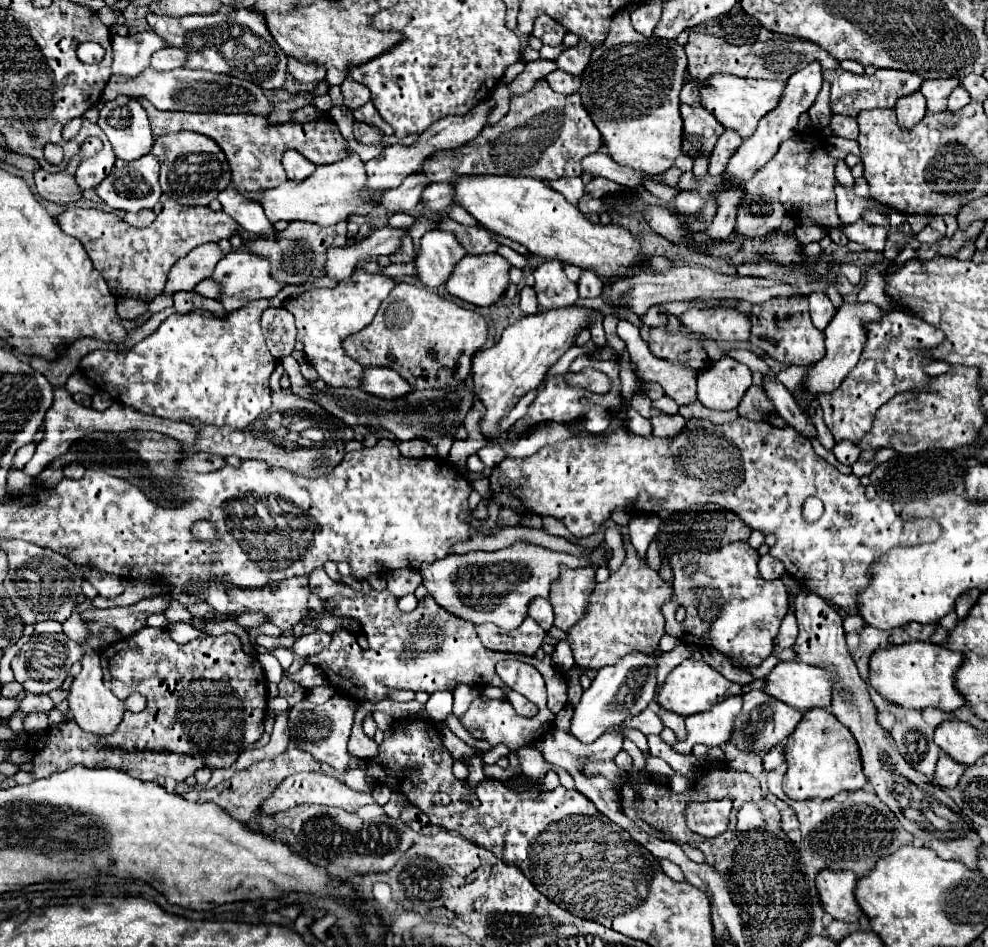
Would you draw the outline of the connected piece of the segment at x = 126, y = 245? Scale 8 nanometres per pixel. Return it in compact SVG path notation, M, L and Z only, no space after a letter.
M173 200L165 204L161 214L157 214L155 222L147 228L129 226L121 216L111 212L85 210L77 206L65 208L55 220L67 236L73 236L83 244L93 266L103 274L103 278L107 282L117 282L109 284L117 298L127 296L143 302L151 302L155 296L163 294L173 264L185 258L195 246L231 238L239 228L223 210L215 212L209 206L183 206Z

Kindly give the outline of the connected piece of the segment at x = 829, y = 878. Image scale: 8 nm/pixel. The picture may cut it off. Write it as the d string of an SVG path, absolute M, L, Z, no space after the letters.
M821 870L815 878L821 906L831 918L841 922L857 922L861 908L855 902L857 876L853 872Z

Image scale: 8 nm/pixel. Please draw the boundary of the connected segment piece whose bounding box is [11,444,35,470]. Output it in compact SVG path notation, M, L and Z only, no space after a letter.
M29 444L29 446L23 446L21 450L17 450L17 454L15 454L15 458L13 458L13 470L23 470L23 466L31 460L31 456L33 456L33 452L35 452L35 444Z

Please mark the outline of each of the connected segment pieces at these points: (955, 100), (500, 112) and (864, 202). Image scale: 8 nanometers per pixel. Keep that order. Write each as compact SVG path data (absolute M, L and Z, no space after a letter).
M957 86L957 88L949 94L949 108L947 108L947 110L957 112L957 110L961 110L969 100L971 100L971 98L969 98L969 92L967 92L963 86Z
M500 82L493 92L493 98L495 98L496 106L488 116L488 123L491 125L497 124L509 110L509 88L508 84Z
M835 180L835 196L837 196L837 212L839 218L845 224L855 224L861 218L861 210L877 210L881 214L889 214L891 210L879 202L871 202L863 196L857 196L853 190L847 192L837 180Z

